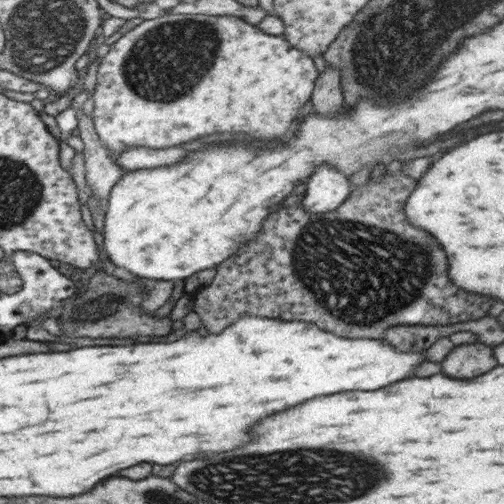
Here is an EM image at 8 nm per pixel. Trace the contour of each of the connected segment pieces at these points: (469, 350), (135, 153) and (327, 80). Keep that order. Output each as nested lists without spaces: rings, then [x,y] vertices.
[[[476,343],[454,347],[442,362],[442,372],[452,378],[474,378],[496,366],[492,348]]]
[[[138,146],[128,148],[122,154],[113,155],[113,160],[122,168],[129,171],[142,170],[146,168],[160,168],[160,166],[172,166],[184,160],[188,156],[188,150],[184,148],[148,148]]]
[[[327,66],[326,70],[318,76],[311,97],[316,114],[332,116],[340,112],[340,108],[344,105],[341,82],[342,74],[338,68]]]

